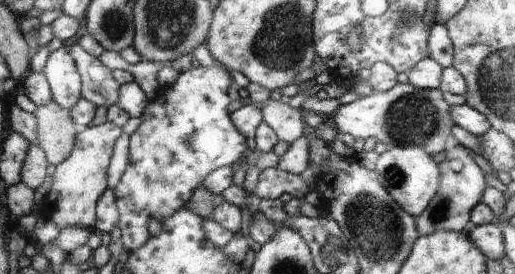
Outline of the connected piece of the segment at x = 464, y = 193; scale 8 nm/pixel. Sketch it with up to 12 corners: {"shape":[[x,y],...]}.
{"shape":[[461,145],[445,150],[440,190],[419,235],[465,231],[485,172]]}

